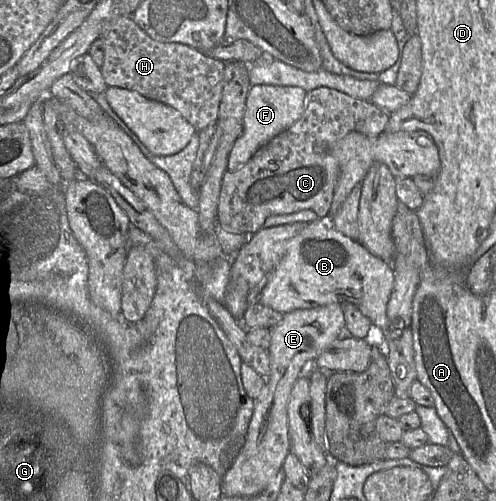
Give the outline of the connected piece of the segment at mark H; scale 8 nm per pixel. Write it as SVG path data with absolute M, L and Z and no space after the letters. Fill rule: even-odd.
M118 16L109 20L101 35L105 40L101 72L108 86L134 90L146 98L175 108L198 133L217 121L226 62L182 43L156 41L132 16Z

